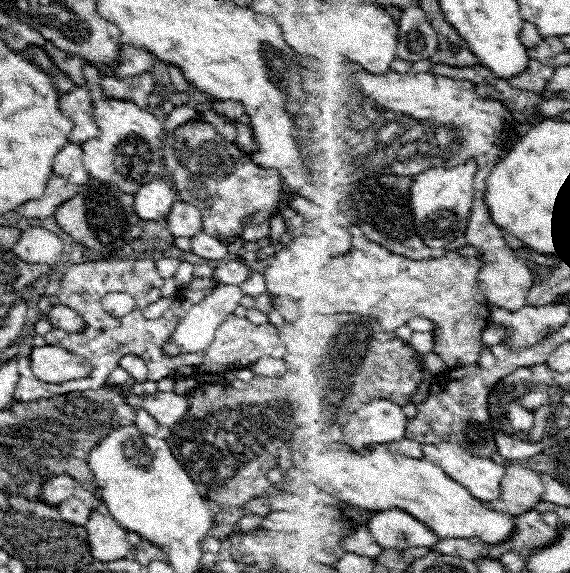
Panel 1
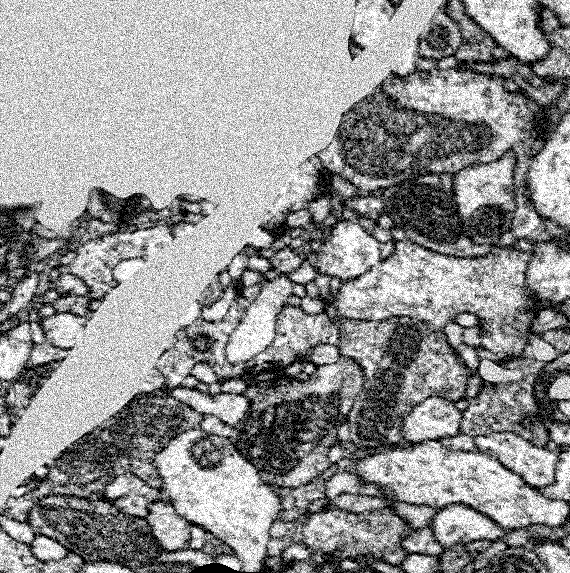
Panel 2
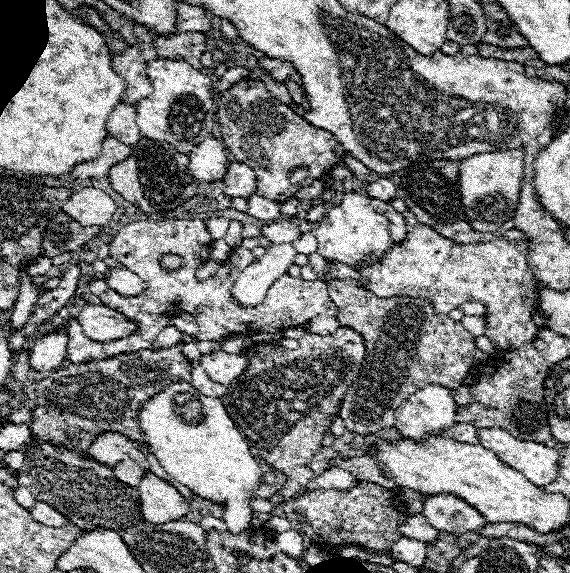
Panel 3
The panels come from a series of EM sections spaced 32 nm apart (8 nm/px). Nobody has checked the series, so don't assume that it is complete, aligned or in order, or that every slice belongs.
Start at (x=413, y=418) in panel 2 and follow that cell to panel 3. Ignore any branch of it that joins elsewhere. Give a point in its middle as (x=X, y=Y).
(x=430, y=410)

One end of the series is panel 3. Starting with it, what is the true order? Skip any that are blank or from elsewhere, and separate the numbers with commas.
3, 1, 2

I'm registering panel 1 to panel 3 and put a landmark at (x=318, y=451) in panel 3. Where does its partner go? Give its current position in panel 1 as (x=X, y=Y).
(x=265, y=493)

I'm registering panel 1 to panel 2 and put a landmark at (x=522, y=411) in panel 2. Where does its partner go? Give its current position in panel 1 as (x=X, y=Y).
(x=470, y=422)

